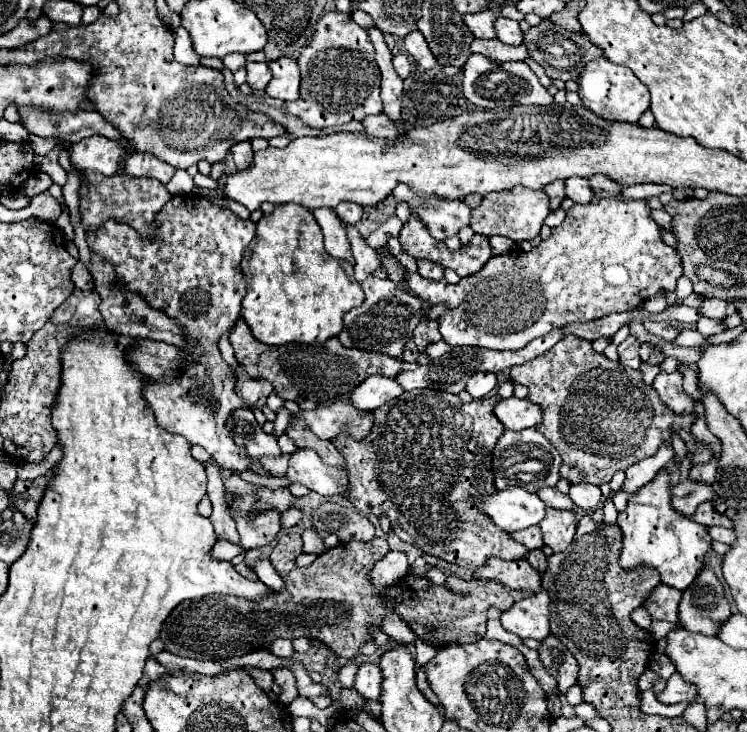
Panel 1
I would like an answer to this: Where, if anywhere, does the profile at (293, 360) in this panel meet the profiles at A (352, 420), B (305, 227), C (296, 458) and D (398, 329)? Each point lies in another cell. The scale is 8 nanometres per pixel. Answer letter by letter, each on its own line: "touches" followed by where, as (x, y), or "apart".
A: touches (328, 403)
B: touches (284, 344)
C: apart
D: touches (365, 349)

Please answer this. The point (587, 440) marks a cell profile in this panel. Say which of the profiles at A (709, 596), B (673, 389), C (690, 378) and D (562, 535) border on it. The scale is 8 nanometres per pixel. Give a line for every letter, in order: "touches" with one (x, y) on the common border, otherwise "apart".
A: apart
B: touches (668, 406)
C: apart
D: apart

